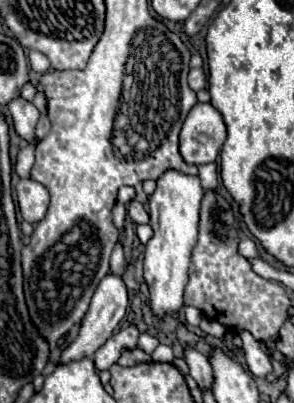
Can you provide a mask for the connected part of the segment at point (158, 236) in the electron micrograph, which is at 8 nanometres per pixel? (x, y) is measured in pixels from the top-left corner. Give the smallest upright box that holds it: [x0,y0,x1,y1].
[145,170,203,316]

